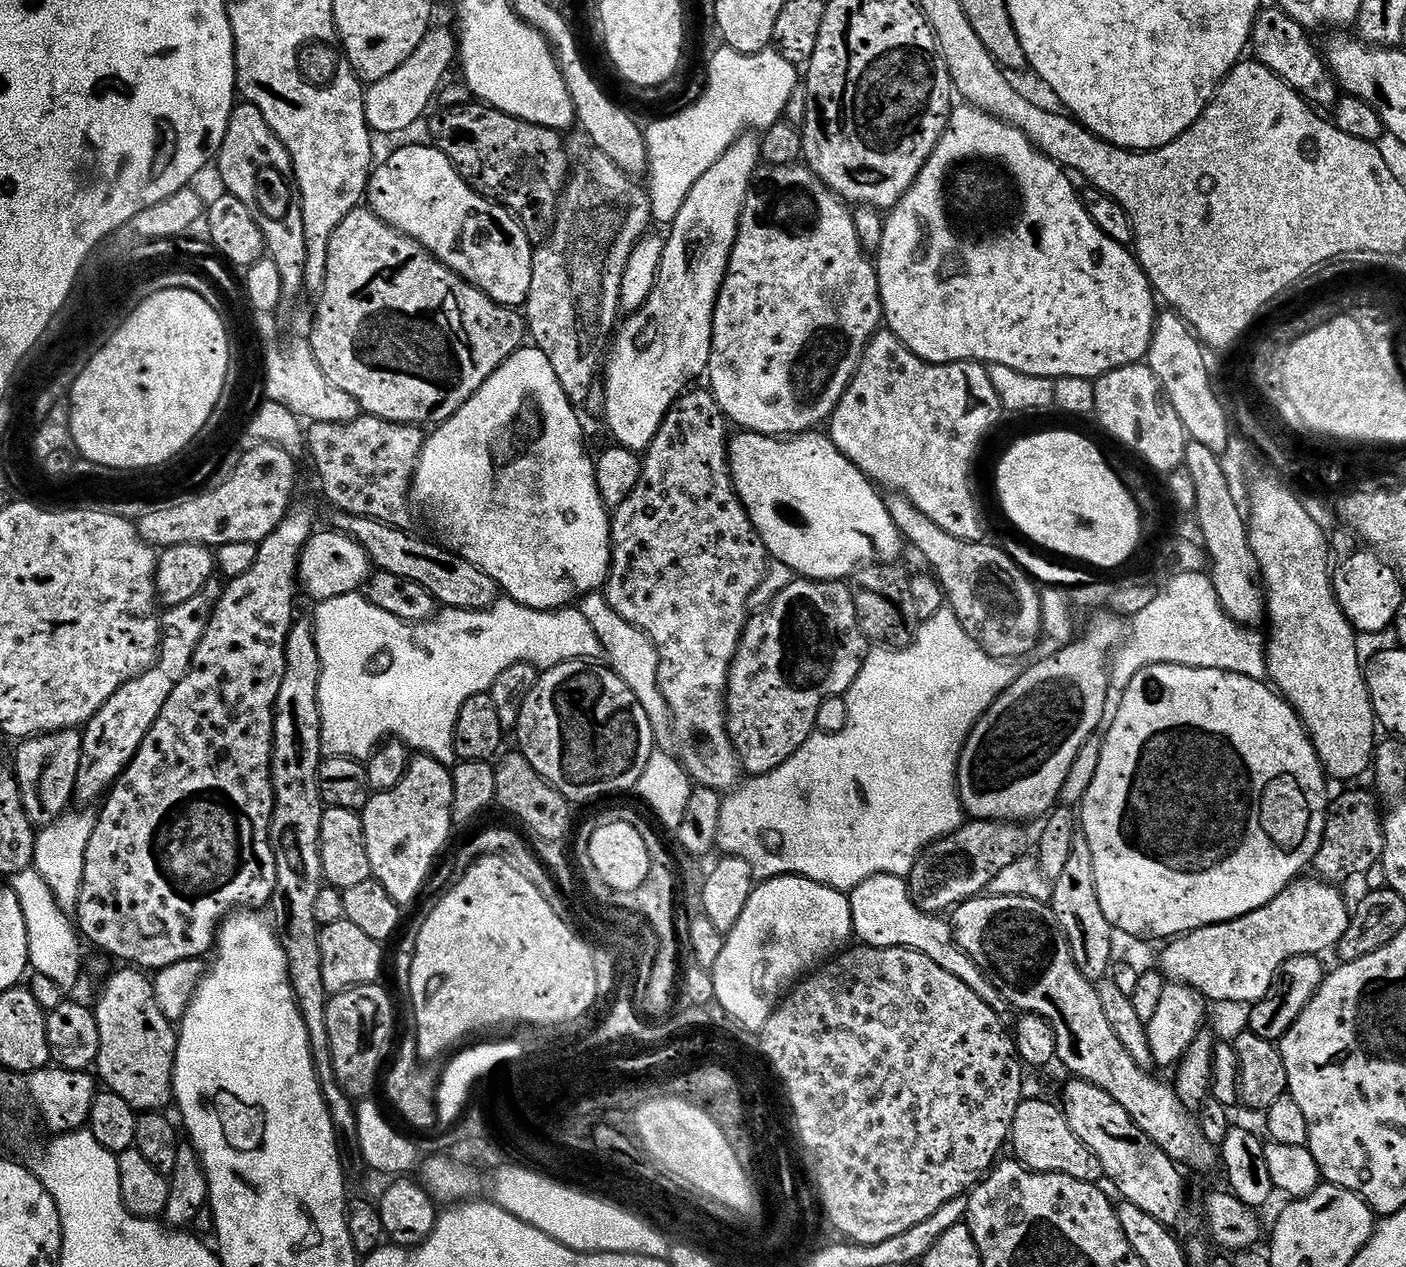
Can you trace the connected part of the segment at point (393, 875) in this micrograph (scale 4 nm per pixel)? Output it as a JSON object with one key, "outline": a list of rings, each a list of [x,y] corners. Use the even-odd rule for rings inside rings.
{"outline":[[[423,754],[409,763],[403,778],[393,788],[377,791],[364,805],[364,833],[372,874],[386,886],[386,894],[390,894],[396,904],[414,903],[428,875],[431,872],[433,875],[438,861],[445,855],[444,847],[454,833],[453,806],[451,771],[439,759]]]}

